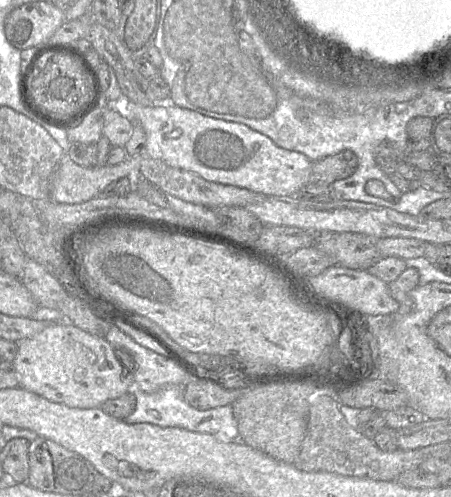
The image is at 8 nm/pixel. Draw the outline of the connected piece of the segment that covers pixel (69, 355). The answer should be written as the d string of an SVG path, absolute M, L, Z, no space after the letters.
M67 321L62 322L55 322L50 325L48 325L45 329L43 329L41 332L35 334L34 336L31 336L29 338L25 338L19 341L14 341L17 343L17 354L12 361L15 370L18 375L18 381L19 386L23 387L26 390L29 390L37 395L40 395L50 401L57 402L64 404L69 407L77 407L77 408L98 408L100 407L105 401L109 399L118 398L121 395L128 393L134 389L134 381L133 381L133 375L136 370L136 361L134 360L133 366L128 367L122 366L117 354L115 347L111 345L104 337L99 337L96 335L93 335L73 324Z

